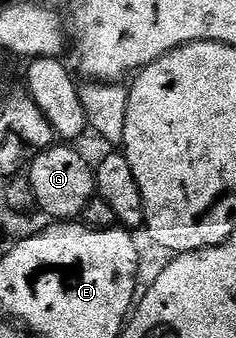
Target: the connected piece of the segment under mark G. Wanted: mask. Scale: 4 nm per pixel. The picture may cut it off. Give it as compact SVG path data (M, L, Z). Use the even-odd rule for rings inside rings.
M57 143L29 162L27 176L31 191L35 191L37 209L45 212L49 219L71 221L80 218L83 207L87 207L96 193L111 206L111 211L115 211L118 226L134 231L145 224L143 195L139 195L139 183L135 183L135 174L124 152L113 151L94 169L77 153L76 148ZM93 175L97 175L97 189L93 189Z

